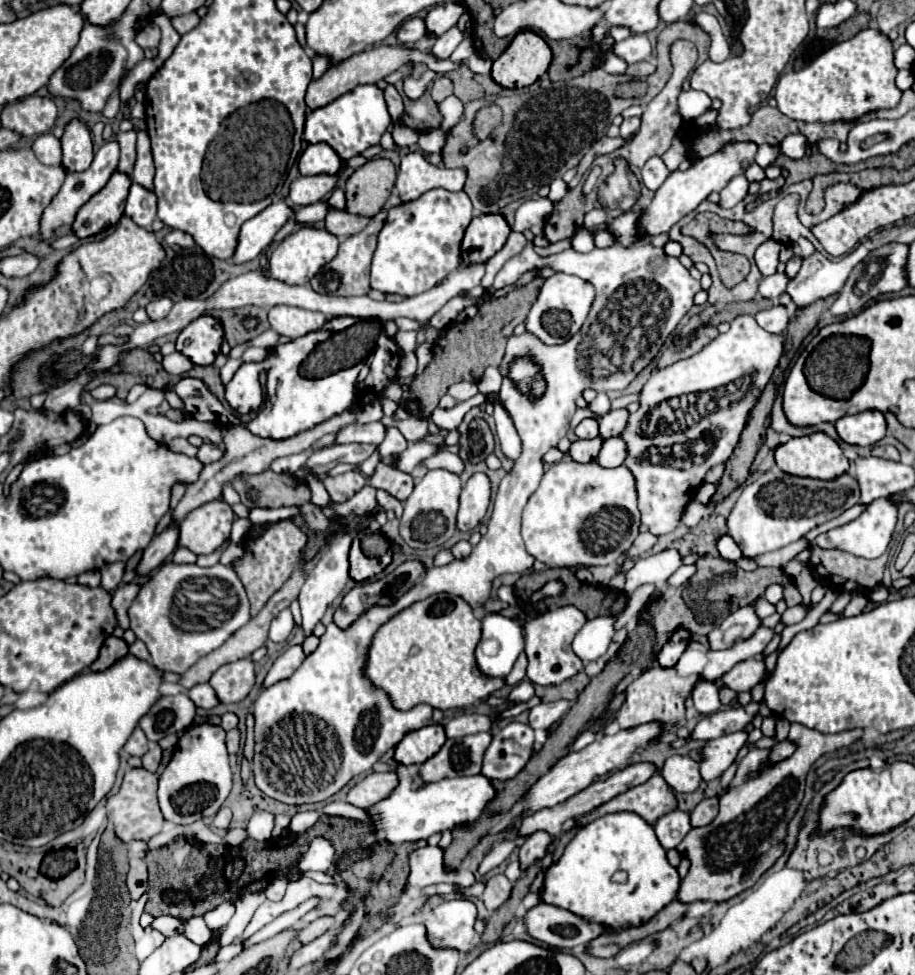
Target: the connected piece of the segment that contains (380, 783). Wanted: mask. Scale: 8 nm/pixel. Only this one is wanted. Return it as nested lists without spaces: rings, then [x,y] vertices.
[[[393,771],[371,773],[347,793],[347,801],[357,807],[371,807],[373,803],[377,803],[377,799],[391,795],[393,787],[397,787],[397,775]]]

